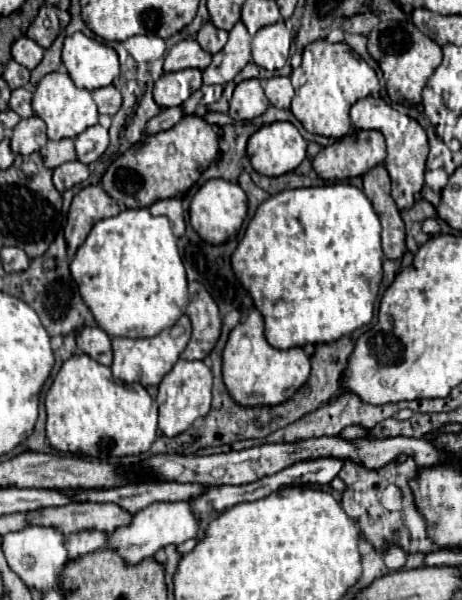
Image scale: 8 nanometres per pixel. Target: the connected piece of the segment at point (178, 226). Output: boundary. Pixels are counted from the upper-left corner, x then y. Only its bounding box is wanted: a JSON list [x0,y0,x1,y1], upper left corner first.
[149,199,185,237]

